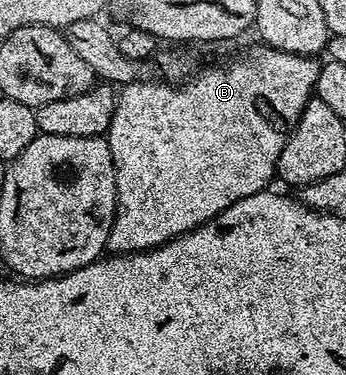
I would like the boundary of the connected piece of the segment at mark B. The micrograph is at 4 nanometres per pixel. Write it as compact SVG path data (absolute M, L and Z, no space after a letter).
M259 47L250 49L248 56L242 57L241 60L230 61L228 68L204 68L200 73L197 71L195 75L181 83L167 83L161 82L159 79L156 81L143 78L132 84L125 84L119 89L114 118L106 133L116 171L116 213L114 214L112 229L108 235L107 251L109 253L145 252L151 248L162 246L176 236L185 236L186 233L192 232L198 226L206 223L207 220L213 220L215 216L222 214L222 210L234 206L234 202L238 202L242 198L250 198L250 194L263 192L271 185L268 183L274 180L276 176L278 154L282 154L282 146L286 146L288 133L296 127L297 118L302 114L308 101L313 99L321 61L310 56L283 52L277 48Z

